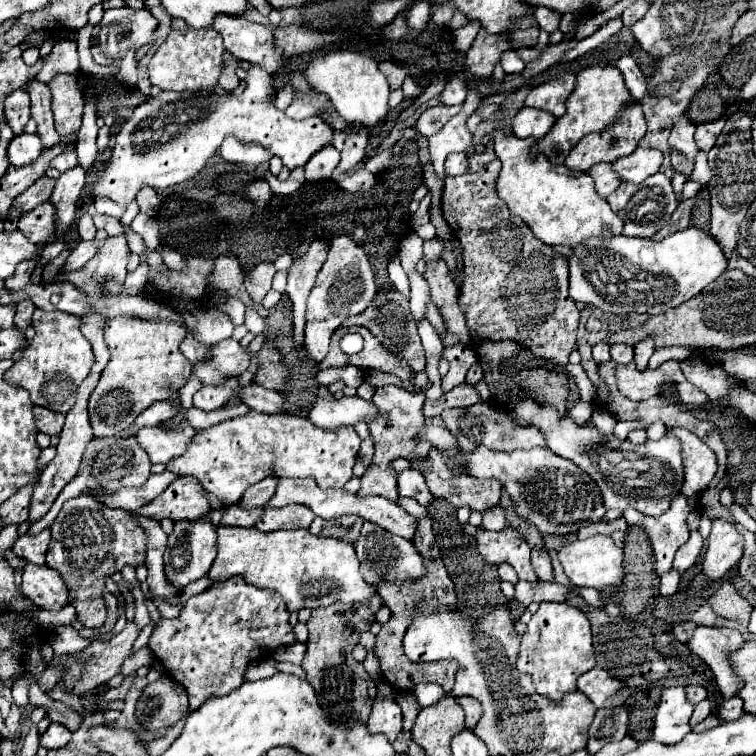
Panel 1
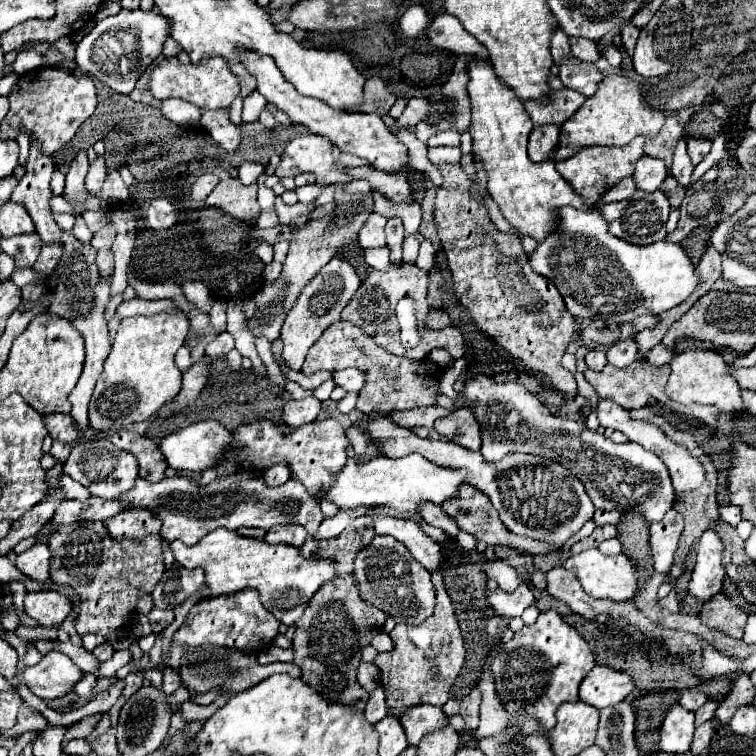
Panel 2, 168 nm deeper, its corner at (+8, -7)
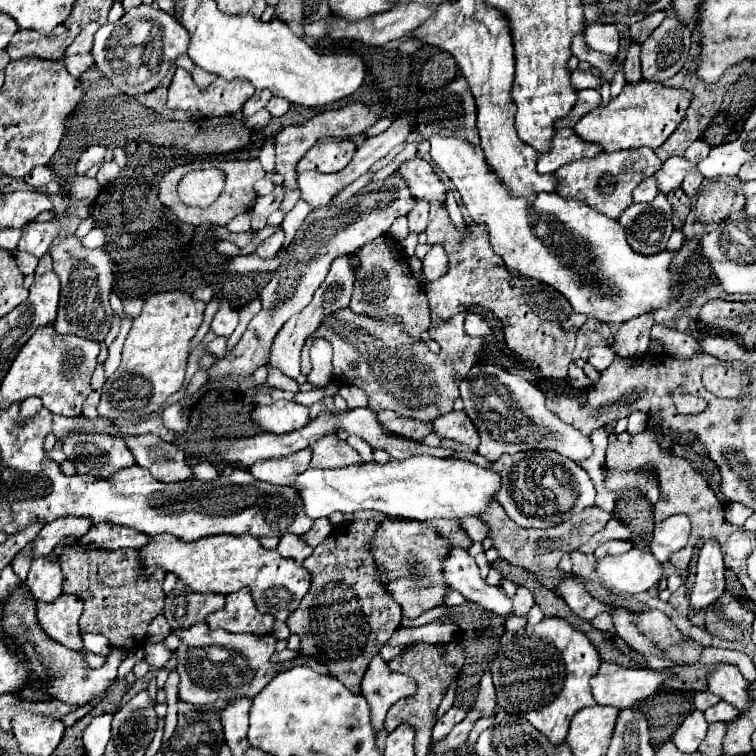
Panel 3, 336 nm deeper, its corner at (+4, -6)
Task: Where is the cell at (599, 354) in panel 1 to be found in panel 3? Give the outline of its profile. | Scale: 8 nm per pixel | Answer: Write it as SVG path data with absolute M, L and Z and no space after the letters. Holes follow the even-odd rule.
M605 345L605 347L593 347L591 351L589 351L589 363L597 369L597 371L605 371L609 365L611 365L611 361L615 359L615 353L611 351L611 347L609 345Z

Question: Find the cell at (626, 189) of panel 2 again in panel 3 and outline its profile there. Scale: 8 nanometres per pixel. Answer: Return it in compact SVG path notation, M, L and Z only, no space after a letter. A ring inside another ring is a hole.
M649 177L649 179L645 179L645 181L633 191L633 201L635 201L635 203L649 203L649 201L655 199L657 193L659 193L657 183L655 183L653 177Z

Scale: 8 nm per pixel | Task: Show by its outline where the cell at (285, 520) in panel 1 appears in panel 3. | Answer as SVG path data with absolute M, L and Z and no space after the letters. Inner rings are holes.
M287 533L287 535L281 537L277 551L279 551L283 557L291 557L291 559L295 559L297 563L303 563L303 561L313 553L313 547L307 545L301 537L295 537L293 533Z

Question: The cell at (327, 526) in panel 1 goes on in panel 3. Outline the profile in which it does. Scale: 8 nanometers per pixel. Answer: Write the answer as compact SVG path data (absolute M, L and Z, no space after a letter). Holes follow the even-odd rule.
M375 519L337 525L333 533L315 547L313 555L303 561L303 567L313 575L311 589L303 597L301 605L287 619L291 633L297 633L301 637L299 653L327 665L331 677L341 681L351 693L361 693L361 679L369 661L379 653L379 649L385 645L385 641L399 627L401 621L401 609L389 597L387 589L377 581L377 565L375 557L371 557L371 537L375 537L377 525L379 523Z

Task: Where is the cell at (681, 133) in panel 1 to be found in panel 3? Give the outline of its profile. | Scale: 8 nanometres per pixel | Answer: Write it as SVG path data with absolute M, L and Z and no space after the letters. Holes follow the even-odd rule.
M693 169L693 171L691 171L691 173L687 173L687 177L683 179L681 189L683 189L689 197L693 197L693 195L697 193L697 189L699 189L701 181L703 181L703 175L701 175L701 173L695 173L695 169Z

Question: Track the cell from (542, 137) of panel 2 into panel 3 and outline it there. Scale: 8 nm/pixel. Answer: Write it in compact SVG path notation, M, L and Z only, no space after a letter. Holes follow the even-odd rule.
M557 129L551 139L551 149L547 153L539 153L537 159L537 171L539 173L553 173L565 163L583 159L583 157L595 157L601 149L595 143L587 143L575 135L573 129Z

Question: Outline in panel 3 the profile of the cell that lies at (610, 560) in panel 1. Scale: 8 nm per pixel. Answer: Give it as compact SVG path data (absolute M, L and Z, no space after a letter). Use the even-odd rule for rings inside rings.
M633 547L623 555L607 555L595 561L595 573L607 589L619 593L641 593L657 585L663 567L651 553Z

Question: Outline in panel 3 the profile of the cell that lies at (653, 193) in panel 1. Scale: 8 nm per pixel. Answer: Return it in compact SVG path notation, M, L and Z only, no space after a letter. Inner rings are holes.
M659 193L659 197L647 205L629 205L619 215L619 223L625 229L629 245L643 255L653 255L667 247L673 231L671 219L673 209L663 193Z

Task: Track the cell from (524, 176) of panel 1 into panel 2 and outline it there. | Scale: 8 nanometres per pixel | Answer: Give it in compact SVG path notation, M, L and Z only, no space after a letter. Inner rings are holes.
M467 56L467 74L469 74L469 96L471 96L471 136L473 136L473 156L483 164L483 170L487 174L487 190L491 198L499 204L503 216L521 232L529 234L537 242L547 238L547 234L557 226L557 210L561 206L575 206L575 208L595 208L595 206L583 206L575 194L571 194L571 186L559 178L559 172L555 170L555 162L531 162L527 156L527 138L533 130L533 122L523 110L521 102L515 100L515 94L505 88L499 78L493 72L493 66L485 62L481 56Z

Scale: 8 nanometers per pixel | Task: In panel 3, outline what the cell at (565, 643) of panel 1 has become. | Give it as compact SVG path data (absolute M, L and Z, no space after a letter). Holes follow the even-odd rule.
M543 617L537 625L525 625L515 637L503 645L491 665L497 703L511 715L527 717L555 745L565 741L571 717L595 699L589 689L589 679L601 665L597 649L565 619Z

